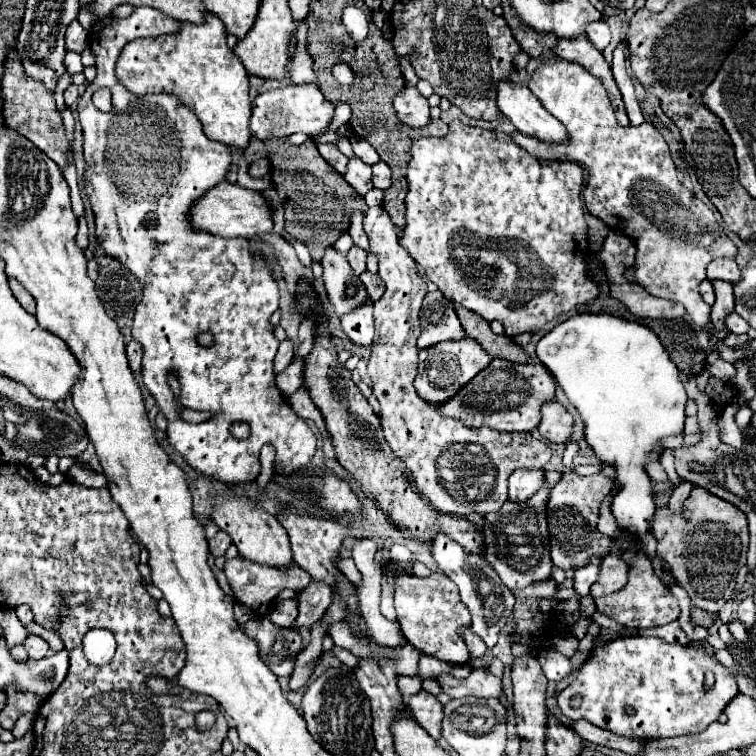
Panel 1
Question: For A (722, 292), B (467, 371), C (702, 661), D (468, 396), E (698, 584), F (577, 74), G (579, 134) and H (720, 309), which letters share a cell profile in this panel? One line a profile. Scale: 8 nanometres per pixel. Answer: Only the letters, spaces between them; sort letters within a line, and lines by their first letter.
A H
B
C
D
E
F G

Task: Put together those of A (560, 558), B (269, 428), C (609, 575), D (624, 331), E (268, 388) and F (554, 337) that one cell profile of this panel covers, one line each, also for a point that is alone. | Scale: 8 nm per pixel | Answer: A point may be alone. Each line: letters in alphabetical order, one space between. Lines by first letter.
A
B E
C
D F

